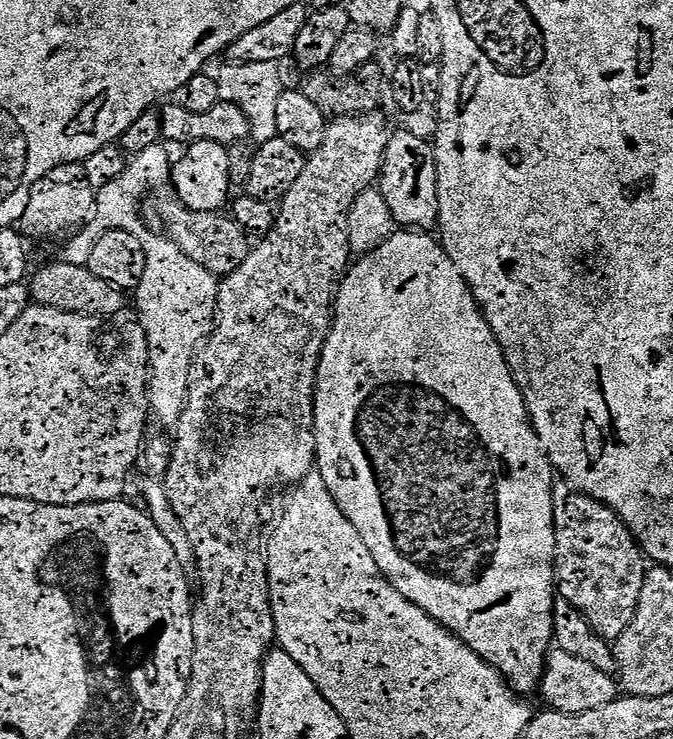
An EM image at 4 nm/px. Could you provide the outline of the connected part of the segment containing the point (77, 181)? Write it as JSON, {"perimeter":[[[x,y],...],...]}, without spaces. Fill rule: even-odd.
{"perimeter":[[[83,163],[60,164],[34,184],[18,230],[25,239],[60,238],[95,217],[97,189],[87,180]]]}

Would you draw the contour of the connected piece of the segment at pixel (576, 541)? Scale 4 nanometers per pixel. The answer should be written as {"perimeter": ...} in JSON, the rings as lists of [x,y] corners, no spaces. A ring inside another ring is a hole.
{"perimeter":[[[567,482],[552,486],[552,525],[556,535],[556,582],[559,598],[565,599],[581,611],[586,622],[609,642],[615,642],[626,630],[636,613],[646,575],[646,557],[632,531],[620,521],[620,515],[600,500],[575,491]]]}

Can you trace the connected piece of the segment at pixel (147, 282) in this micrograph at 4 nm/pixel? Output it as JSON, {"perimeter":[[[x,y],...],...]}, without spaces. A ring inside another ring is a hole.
{"perimeter":[[[147,255],[145,273],[141,282],[134,289],[136,308],[140,325],[148,339],[148,407],[151,415],[156,416],[162,423],[174,426],[180,421],[186,399],[186,366],[191,365],[194,353],[207,341],[212,334],[216,319],[216,299],[220,293],[217,277],[212,275],[194,258],[189,256],[182,260],[170,260],[172,256],[162,256],[162,264],[154,262],[156,256]]]}

